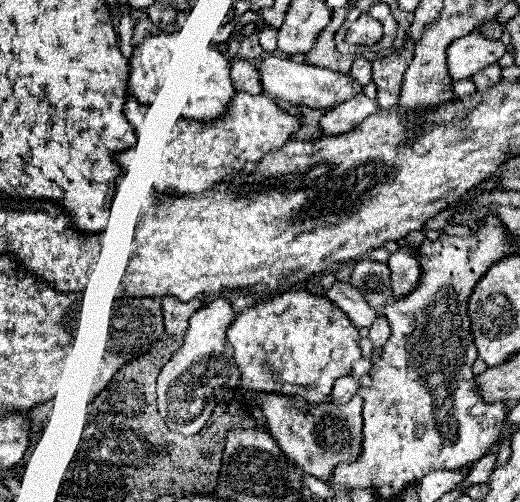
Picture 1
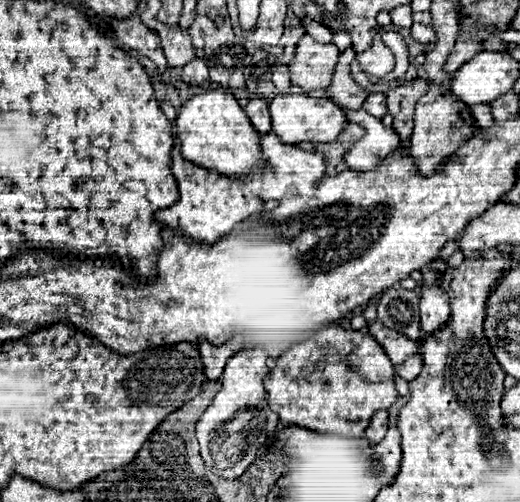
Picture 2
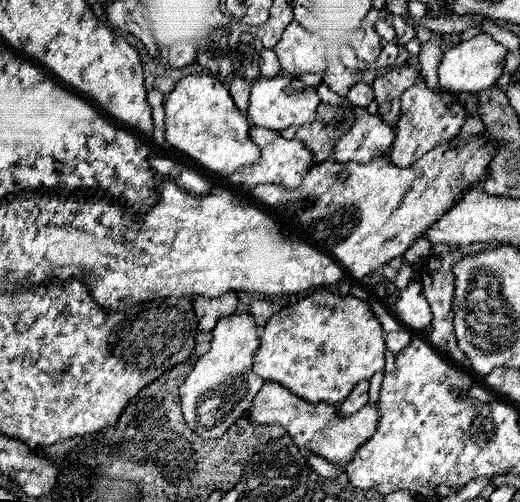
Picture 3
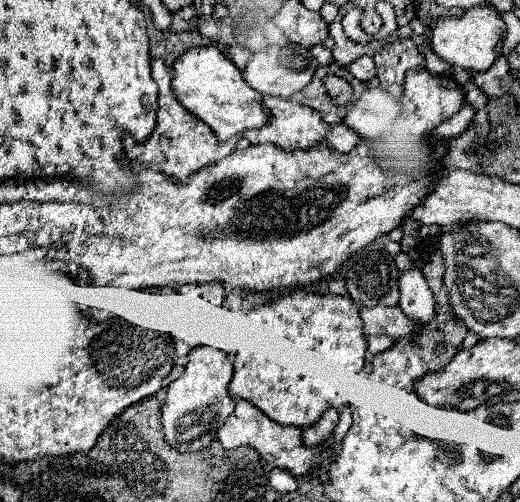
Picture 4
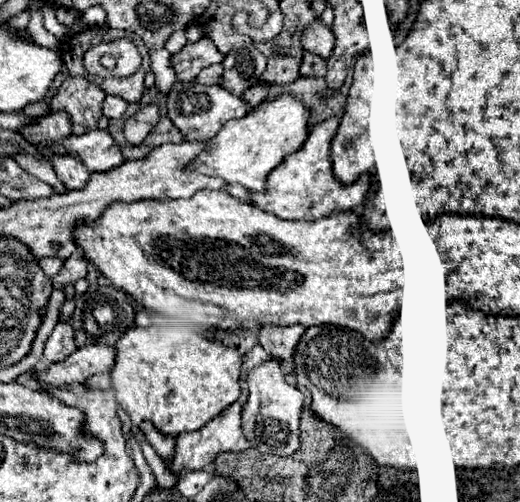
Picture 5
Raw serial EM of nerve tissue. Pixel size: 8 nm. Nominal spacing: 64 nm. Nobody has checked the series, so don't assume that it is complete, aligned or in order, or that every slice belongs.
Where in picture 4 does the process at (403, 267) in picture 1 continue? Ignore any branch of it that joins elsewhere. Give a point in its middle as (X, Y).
(416, 297)

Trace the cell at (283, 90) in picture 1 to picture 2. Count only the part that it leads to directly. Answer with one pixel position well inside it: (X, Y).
(295, 117)

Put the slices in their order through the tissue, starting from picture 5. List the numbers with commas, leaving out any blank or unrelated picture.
5, 4, 3, 2, 1

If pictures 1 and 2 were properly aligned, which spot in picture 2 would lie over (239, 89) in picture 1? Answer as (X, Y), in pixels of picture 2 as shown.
(255, 129)

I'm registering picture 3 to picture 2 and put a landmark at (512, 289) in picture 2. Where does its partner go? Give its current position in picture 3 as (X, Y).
(488, 279)

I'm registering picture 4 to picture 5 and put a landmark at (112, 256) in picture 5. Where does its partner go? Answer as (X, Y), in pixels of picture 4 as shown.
(366, 219)

